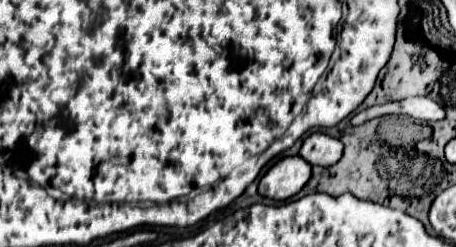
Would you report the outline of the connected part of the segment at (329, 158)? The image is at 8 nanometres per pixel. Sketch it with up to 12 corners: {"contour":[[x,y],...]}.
{"contour":[[325,133],[303,139],[299,155],[311,165],[333,165],[343,143]]}

